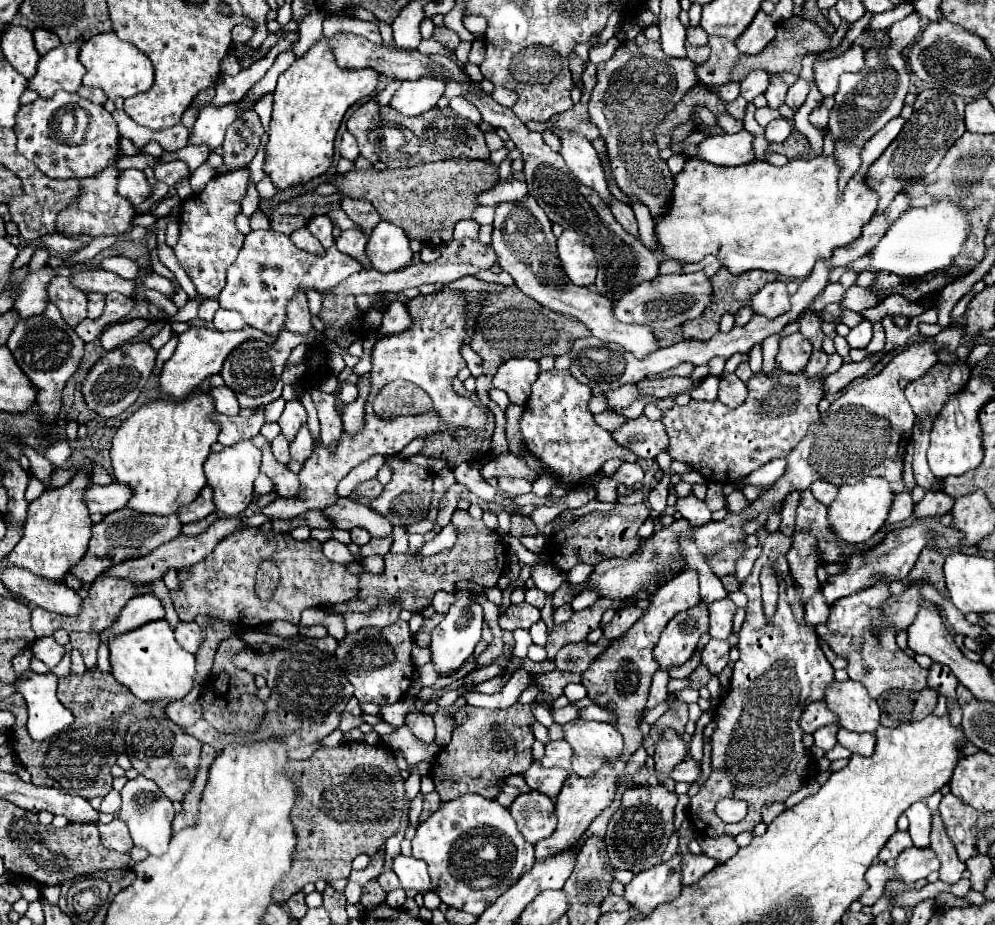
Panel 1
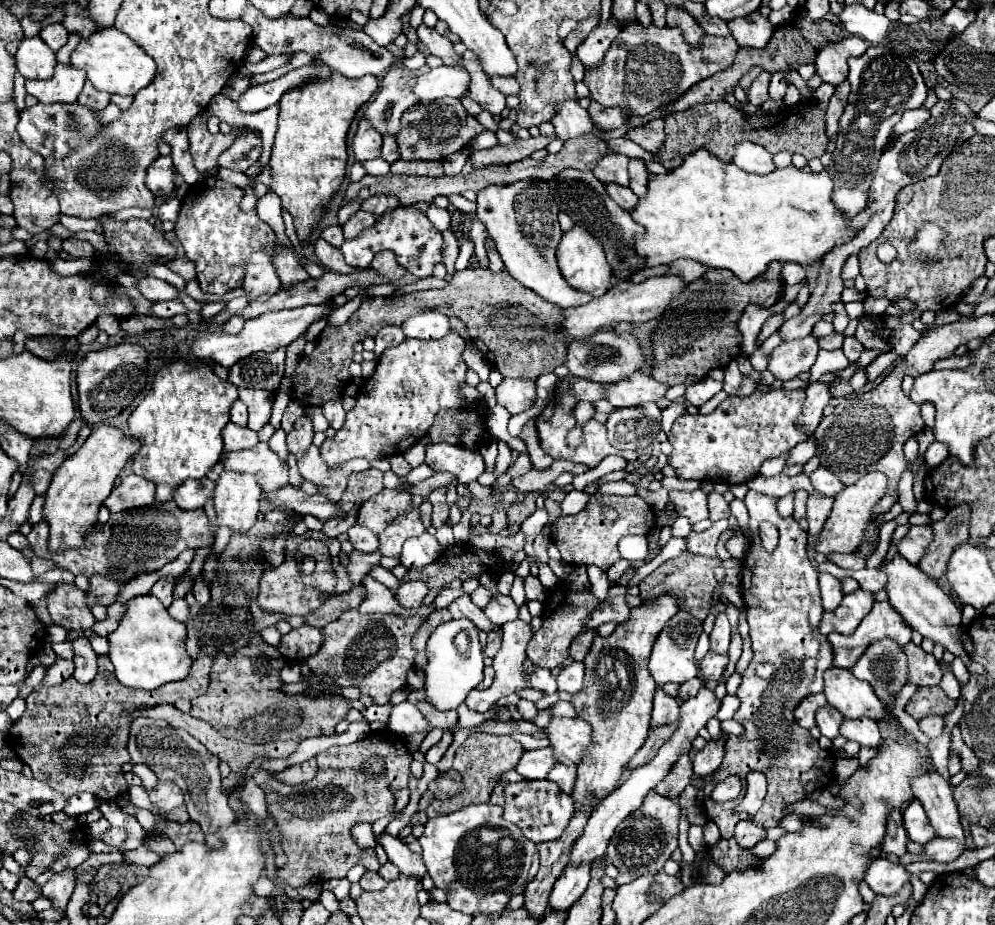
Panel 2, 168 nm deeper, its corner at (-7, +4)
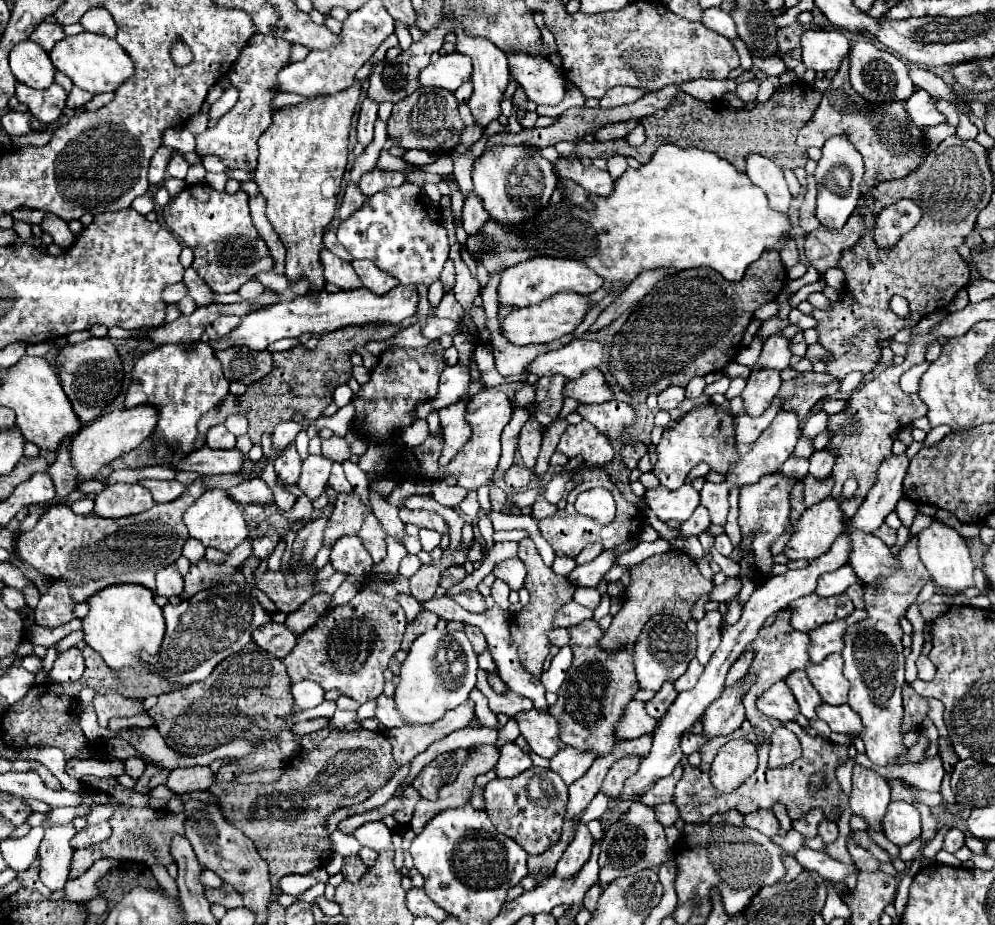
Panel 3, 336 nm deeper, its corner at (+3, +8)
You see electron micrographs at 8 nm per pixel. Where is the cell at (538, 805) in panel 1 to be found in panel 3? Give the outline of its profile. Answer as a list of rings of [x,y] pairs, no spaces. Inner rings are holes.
[[[531,766],[519,776],[511,780],[491,780],[485,790],[485,812],[489,814],[493,826],[513,838],[527,854],[541,854],[541,850],[549,850],[557,838],[561,838],[561,826],[567,810],[567,786],[559,774],[549,768]]]

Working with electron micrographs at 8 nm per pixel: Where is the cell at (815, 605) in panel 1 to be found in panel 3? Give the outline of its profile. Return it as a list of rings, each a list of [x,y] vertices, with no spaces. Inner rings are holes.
[[[845,564],[841,568],[837,568],[835,572],[823,574],[819,578],[819,584],[817,584],[815,592],[823,598],[829,598],[829,596],[835,596],[835,594],[843,594],[855,582],[857,582],[857,576],[855,576],[853,568],[849,564]]]

